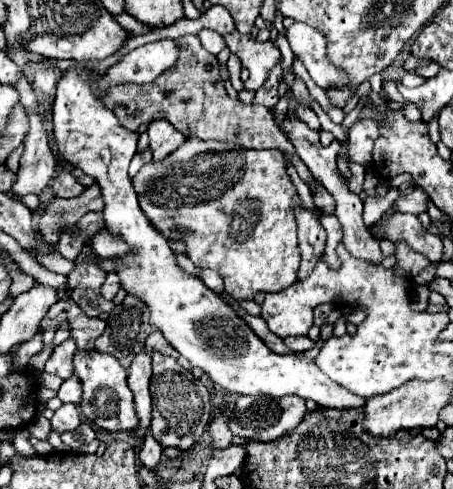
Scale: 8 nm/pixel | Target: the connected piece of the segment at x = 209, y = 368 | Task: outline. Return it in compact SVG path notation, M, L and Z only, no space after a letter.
M85 69L67 71L57 83L57 95L53 101L53 137L61 157L93 177L99 185L105 203L105 227L131 245L131 253L113 257L115 271L119 285L147 305L151 325L157 327L193 367L203 369L213 383L231 393L269 397L297 395L301 399L313 399L317 405L337 409L365 405L363 397L331 381L313 361L273 353L219 293L211 291L199 277L185 273L177 265L169 243L151 227L139 209L127 173L129 161L137 151L137 135L123 129L117 117L93 97L89 77L83 71Z

